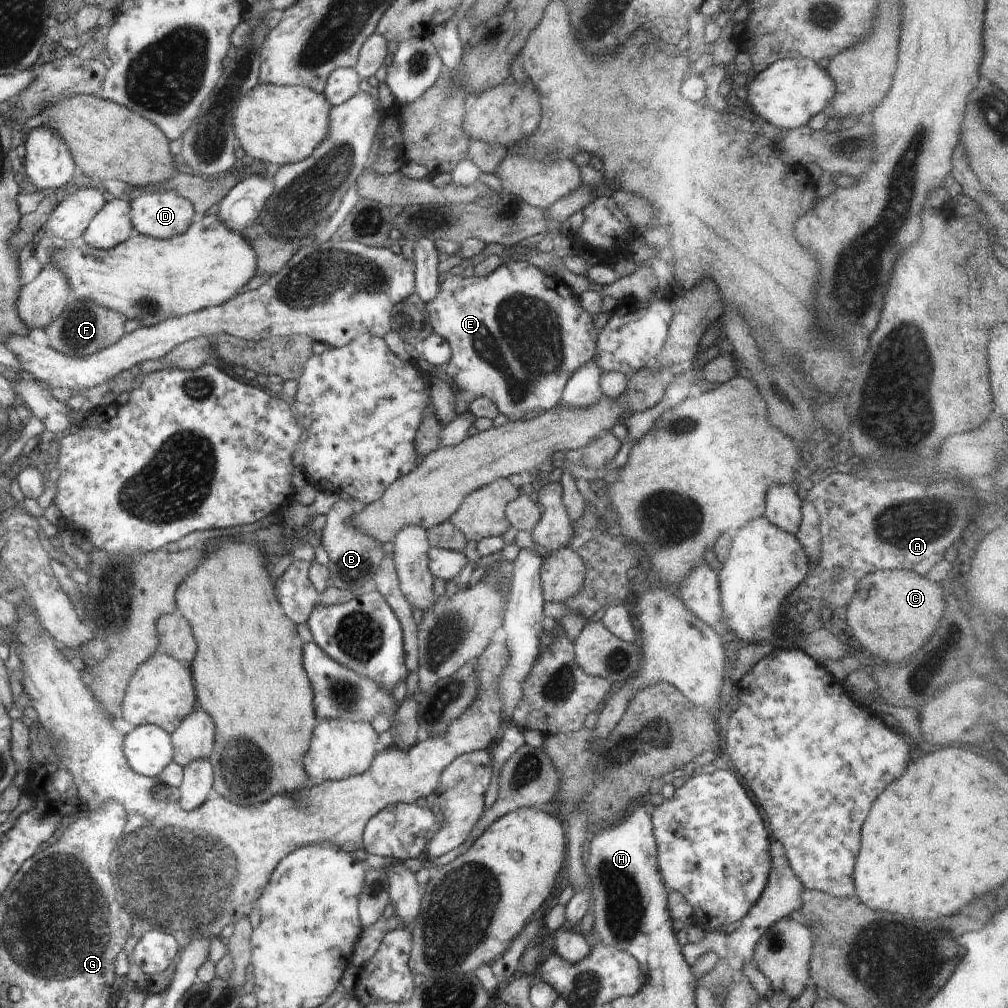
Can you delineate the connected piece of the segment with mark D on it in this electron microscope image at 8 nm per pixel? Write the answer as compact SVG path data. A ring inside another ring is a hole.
M175 191L142 194L130 204L133 227L156 240L176 238L196 220L196 212L186 195Z

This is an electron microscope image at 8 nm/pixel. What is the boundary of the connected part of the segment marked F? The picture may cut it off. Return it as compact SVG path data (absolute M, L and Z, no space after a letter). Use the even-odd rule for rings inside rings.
M77 300L70 308L64 308L58 318L44 329L50 340L50 346L58 352L63 352L66 356L76 356L76 358L88 358L96 354L99 350L104 350L122 340L125 335L124 323L127 320L122 314L102 308L94 302L82 302Z

